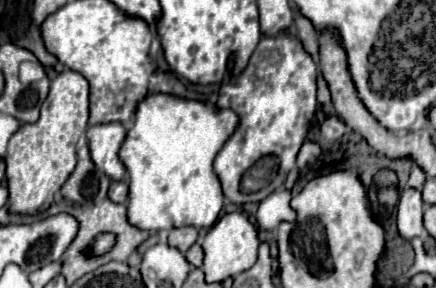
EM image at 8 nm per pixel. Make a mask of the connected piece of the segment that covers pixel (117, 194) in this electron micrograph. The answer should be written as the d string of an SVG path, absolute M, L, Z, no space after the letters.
M124 176L124 180L114 180L110 184L108 198L112 202L126 202L126 198L128 198L128 178L126 176Z

